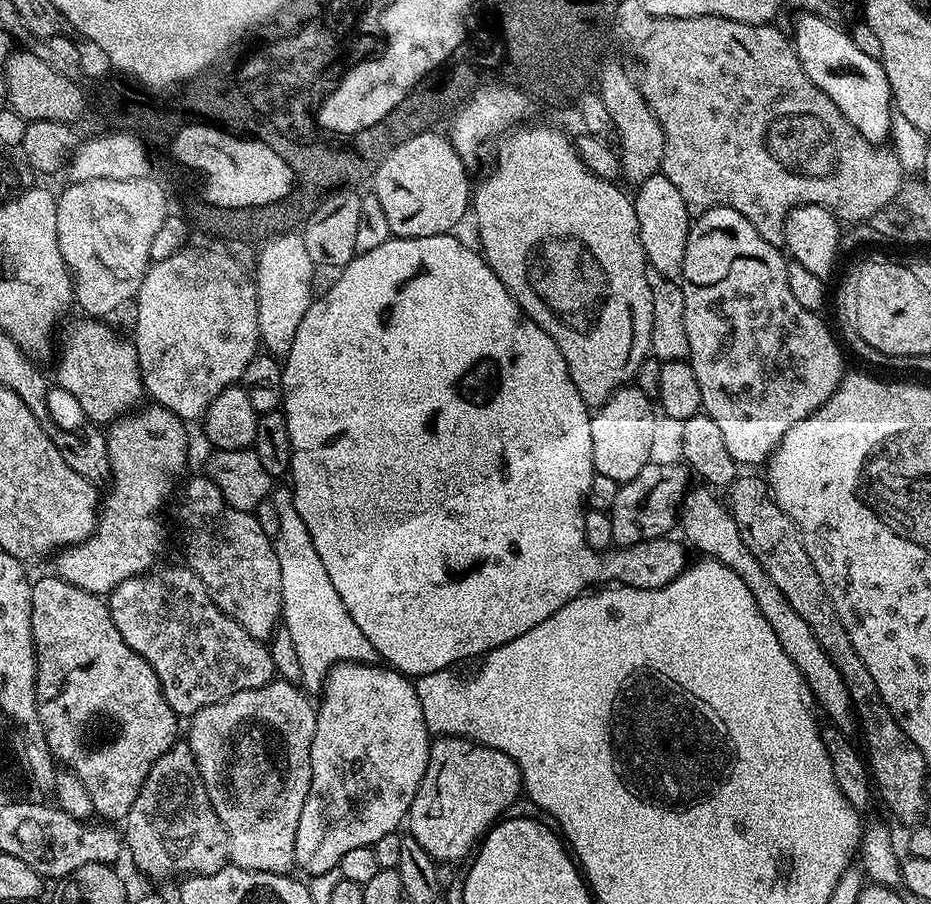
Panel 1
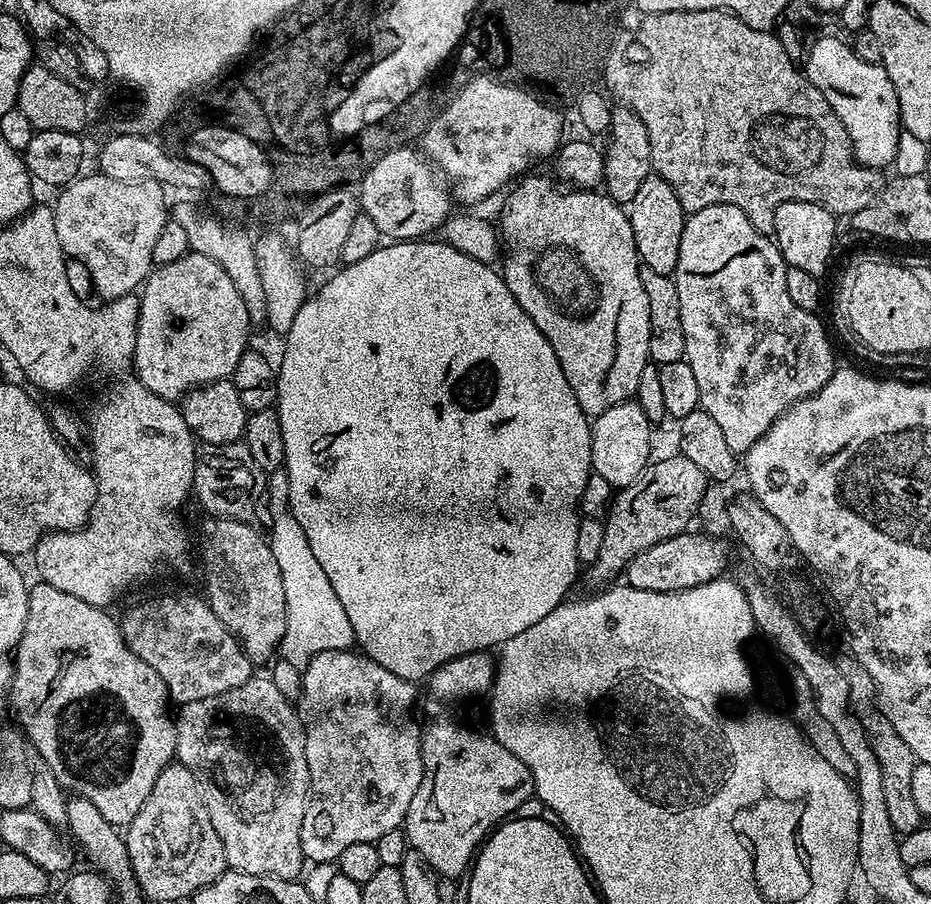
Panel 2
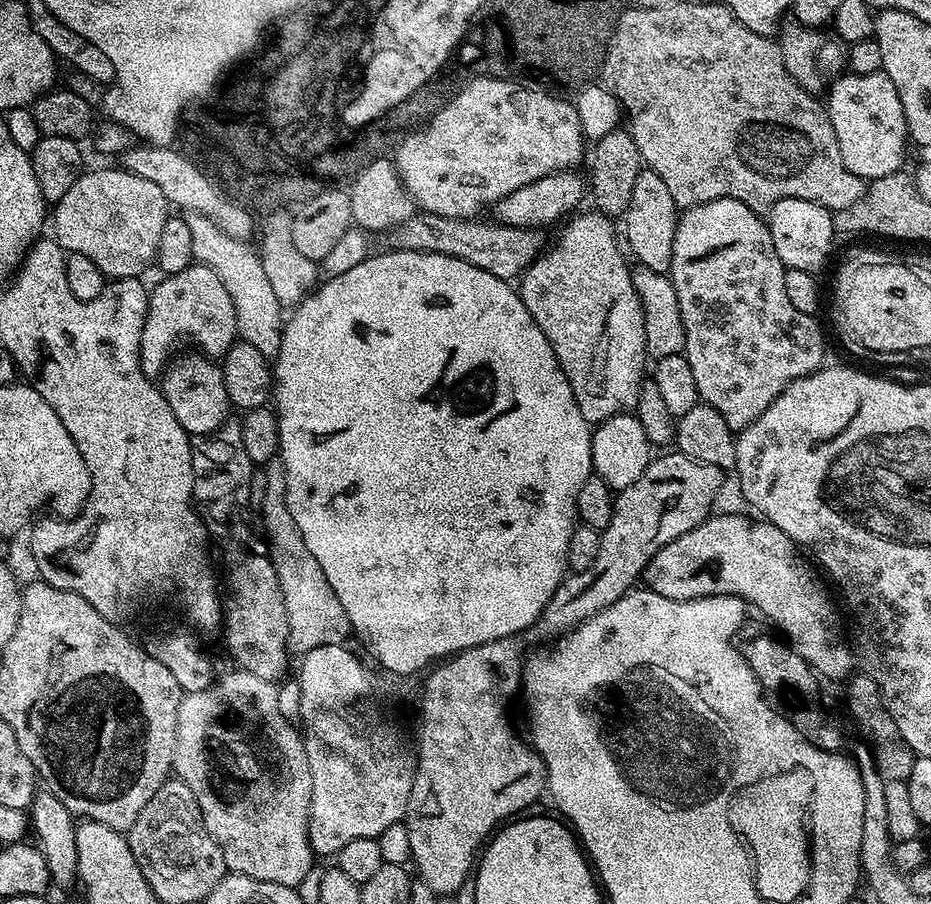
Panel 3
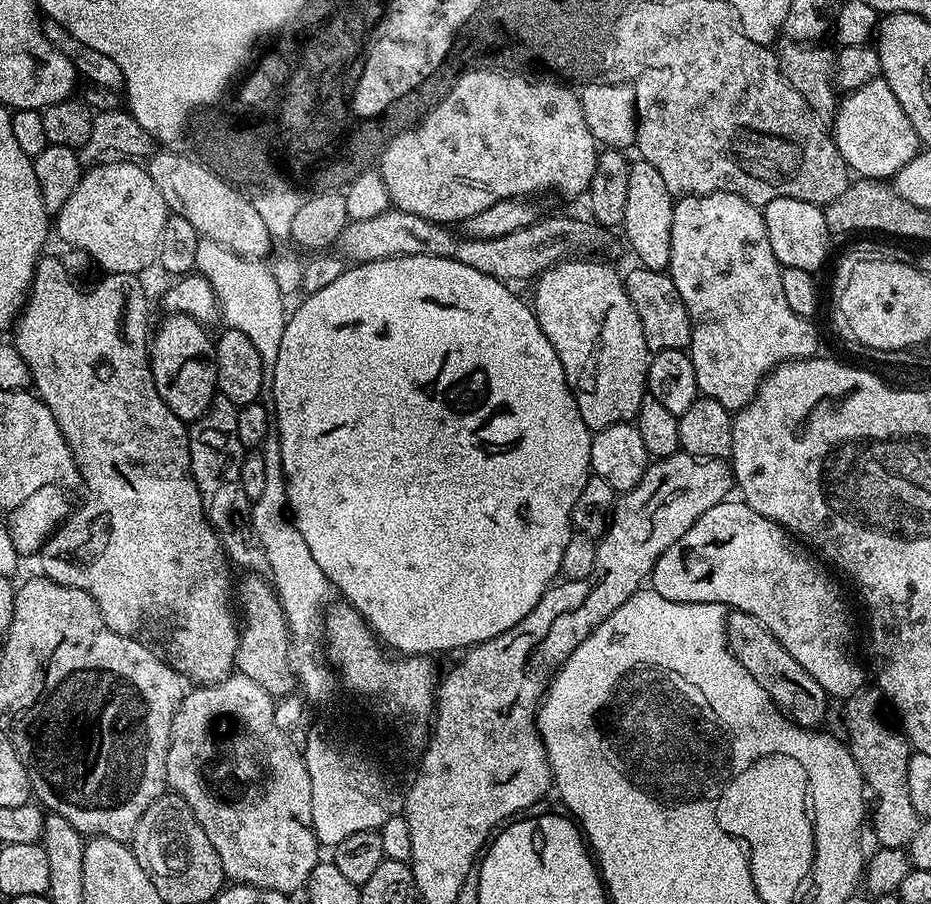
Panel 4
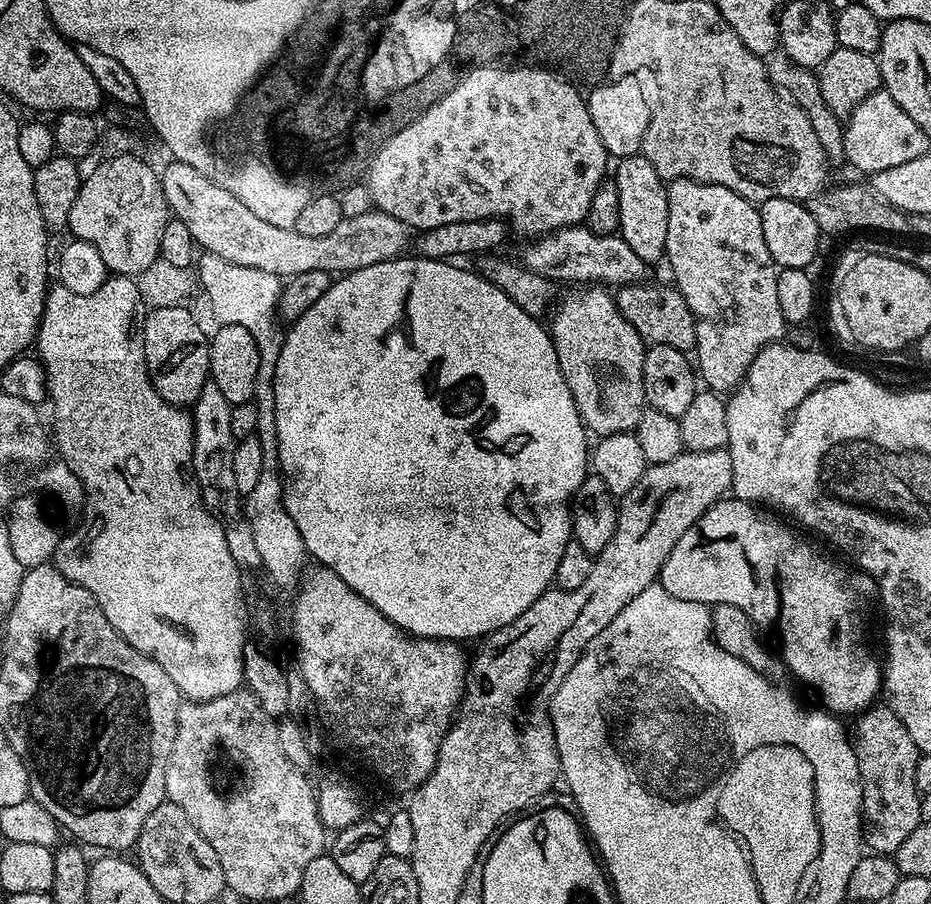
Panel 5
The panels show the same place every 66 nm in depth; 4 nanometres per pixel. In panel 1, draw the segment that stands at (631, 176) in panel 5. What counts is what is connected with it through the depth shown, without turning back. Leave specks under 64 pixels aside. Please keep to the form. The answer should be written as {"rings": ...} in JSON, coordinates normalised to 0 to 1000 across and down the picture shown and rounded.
{"rings":[[[706,192],[694,197],[681,212],[681,225],[685,237],[685,259],[690,263],[690,277],[696,287],[697,296],[707,299],[715,308],[729,311],[733,306],[733,290],[737,285],[737,263],[741,251],[741,240],[733,215],[720,197]]]}

